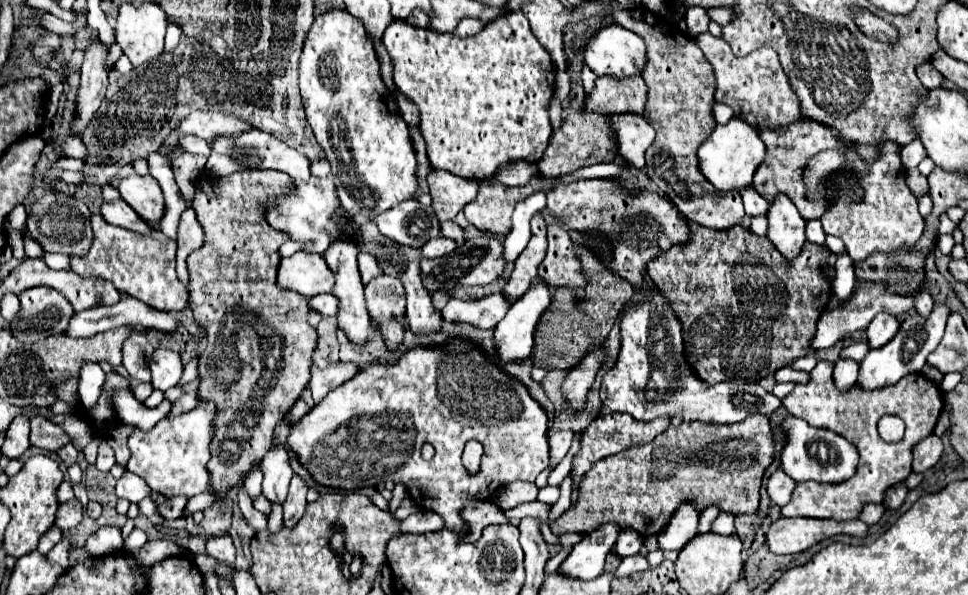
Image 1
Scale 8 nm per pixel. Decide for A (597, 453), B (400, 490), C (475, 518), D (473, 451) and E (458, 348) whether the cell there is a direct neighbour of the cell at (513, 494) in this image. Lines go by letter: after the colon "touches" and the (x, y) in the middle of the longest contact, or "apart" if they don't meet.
A: apart
B: apart
C: touches (495, 504)
D: apart
E: touches (511, 482)

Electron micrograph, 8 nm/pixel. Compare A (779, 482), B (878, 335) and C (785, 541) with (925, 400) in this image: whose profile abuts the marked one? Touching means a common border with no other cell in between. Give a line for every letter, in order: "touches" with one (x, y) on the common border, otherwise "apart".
A: touches (791, 496)
B: apart
C: touches (820, 518)

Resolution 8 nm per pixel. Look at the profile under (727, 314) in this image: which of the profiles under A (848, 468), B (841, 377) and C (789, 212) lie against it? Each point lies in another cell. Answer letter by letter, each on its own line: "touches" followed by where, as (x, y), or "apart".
A: apart
B: apart
C: touches (782, 254)

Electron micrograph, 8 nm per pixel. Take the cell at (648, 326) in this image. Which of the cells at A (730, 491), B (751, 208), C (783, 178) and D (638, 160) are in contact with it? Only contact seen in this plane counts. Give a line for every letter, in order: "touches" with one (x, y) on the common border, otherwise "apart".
A: touches (736, 422)
B: apart
C: apart
D: apart

